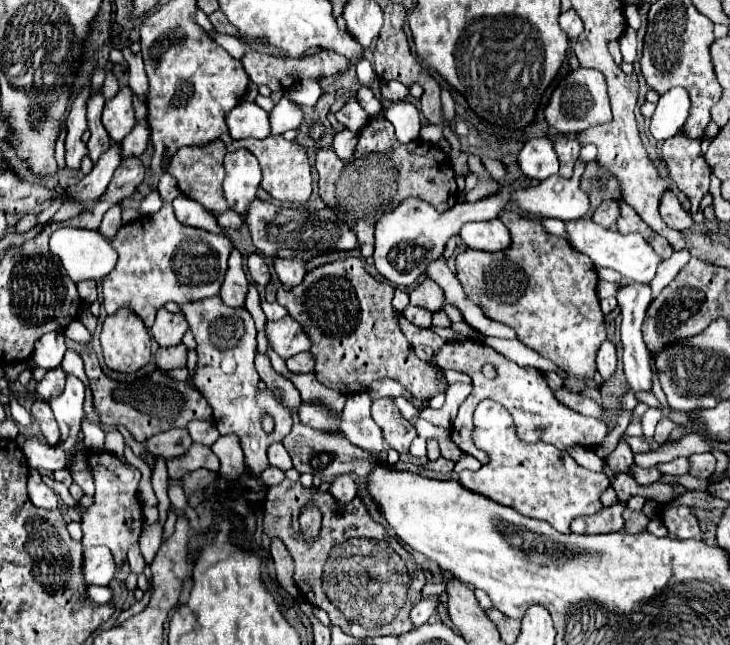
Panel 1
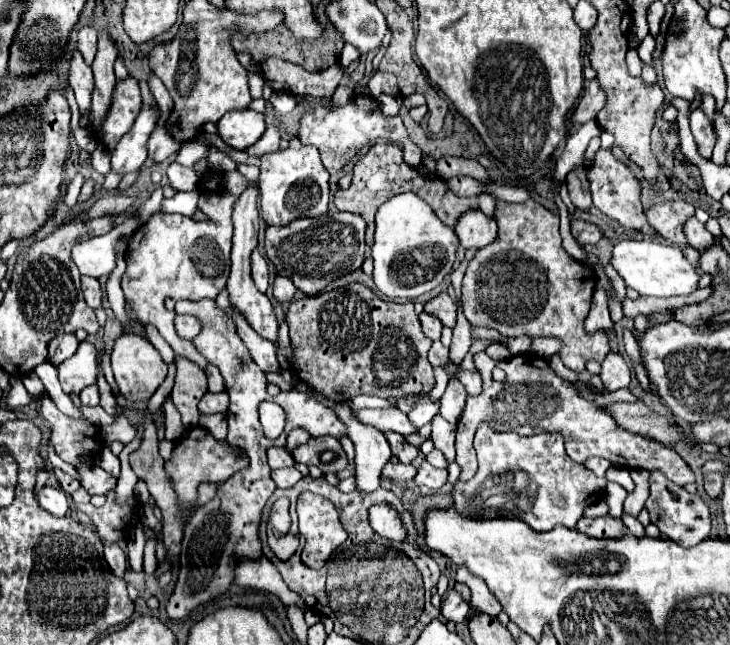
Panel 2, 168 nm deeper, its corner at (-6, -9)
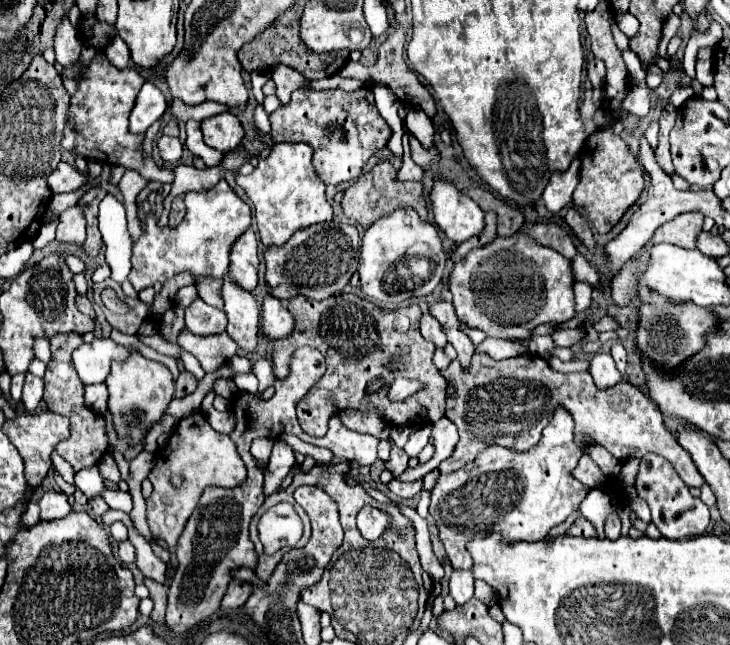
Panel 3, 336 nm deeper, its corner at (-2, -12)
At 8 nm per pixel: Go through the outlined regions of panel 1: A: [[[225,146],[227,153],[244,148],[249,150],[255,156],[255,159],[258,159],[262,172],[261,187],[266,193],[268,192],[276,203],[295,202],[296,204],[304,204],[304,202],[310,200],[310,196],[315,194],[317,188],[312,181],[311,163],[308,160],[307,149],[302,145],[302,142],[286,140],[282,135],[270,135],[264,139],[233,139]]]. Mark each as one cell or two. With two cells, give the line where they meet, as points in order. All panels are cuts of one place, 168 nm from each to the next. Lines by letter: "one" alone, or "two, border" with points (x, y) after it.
A: one

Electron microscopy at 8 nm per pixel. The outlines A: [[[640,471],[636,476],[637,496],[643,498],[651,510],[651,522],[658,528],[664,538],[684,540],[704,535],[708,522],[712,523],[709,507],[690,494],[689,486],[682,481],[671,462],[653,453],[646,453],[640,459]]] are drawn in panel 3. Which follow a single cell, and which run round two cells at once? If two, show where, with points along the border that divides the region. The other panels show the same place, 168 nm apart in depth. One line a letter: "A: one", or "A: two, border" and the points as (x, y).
A: one

